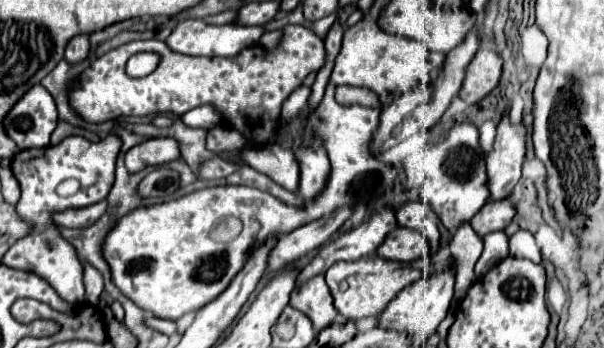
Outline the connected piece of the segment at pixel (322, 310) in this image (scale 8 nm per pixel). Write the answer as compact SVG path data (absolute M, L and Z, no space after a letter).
M322 273L308 279L296 291L292 291L290 305L302 311L304 315L308 315L316 331L328 327L328 323L332 323L338 315L338 311L332 307L332 295L328 291L328 285Z

